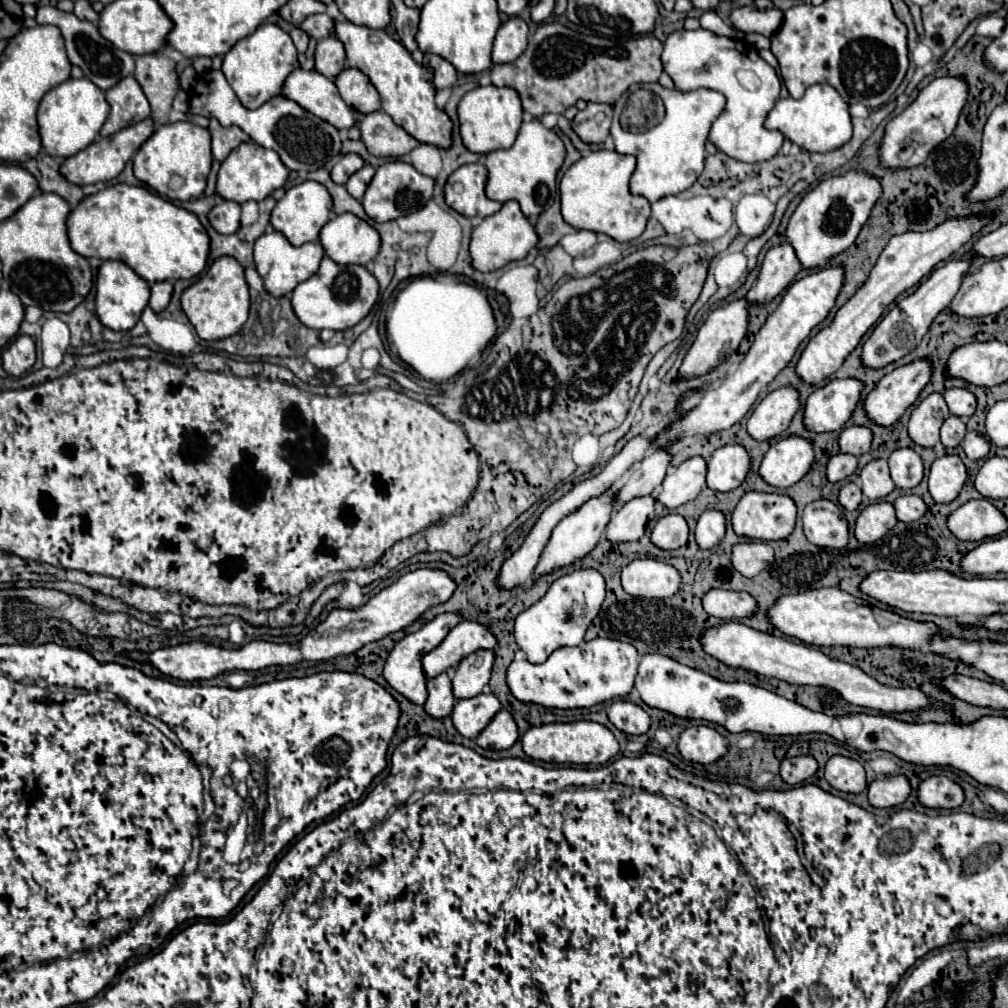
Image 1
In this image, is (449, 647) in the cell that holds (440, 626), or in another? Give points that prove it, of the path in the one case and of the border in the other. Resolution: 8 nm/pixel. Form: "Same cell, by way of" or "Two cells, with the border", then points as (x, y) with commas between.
Two cells, with the border (428, 680), (422, 668), (422, 658), (429, 651), (437, 647), (447, 637), (449, 631), (462, 620)

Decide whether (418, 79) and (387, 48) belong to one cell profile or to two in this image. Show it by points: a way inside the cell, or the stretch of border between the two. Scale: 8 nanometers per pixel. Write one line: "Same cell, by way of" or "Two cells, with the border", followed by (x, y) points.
Same cell, by way of (406, 61)

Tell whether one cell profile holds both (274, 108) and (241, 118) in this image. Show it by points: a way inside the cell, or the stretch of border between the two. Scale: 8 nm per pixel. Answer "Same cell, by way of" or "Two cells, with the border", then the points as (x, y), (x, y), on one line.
Same cell, by way of (259, 127)

